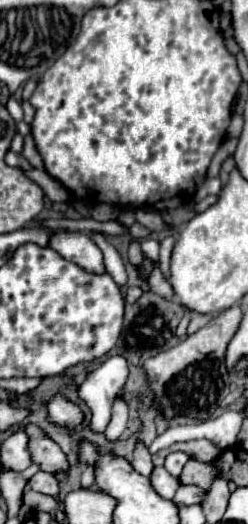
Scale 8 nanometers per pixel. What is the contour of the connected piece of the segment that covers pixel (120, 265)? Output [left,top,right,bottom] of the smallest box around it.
[92,232,126,286]

